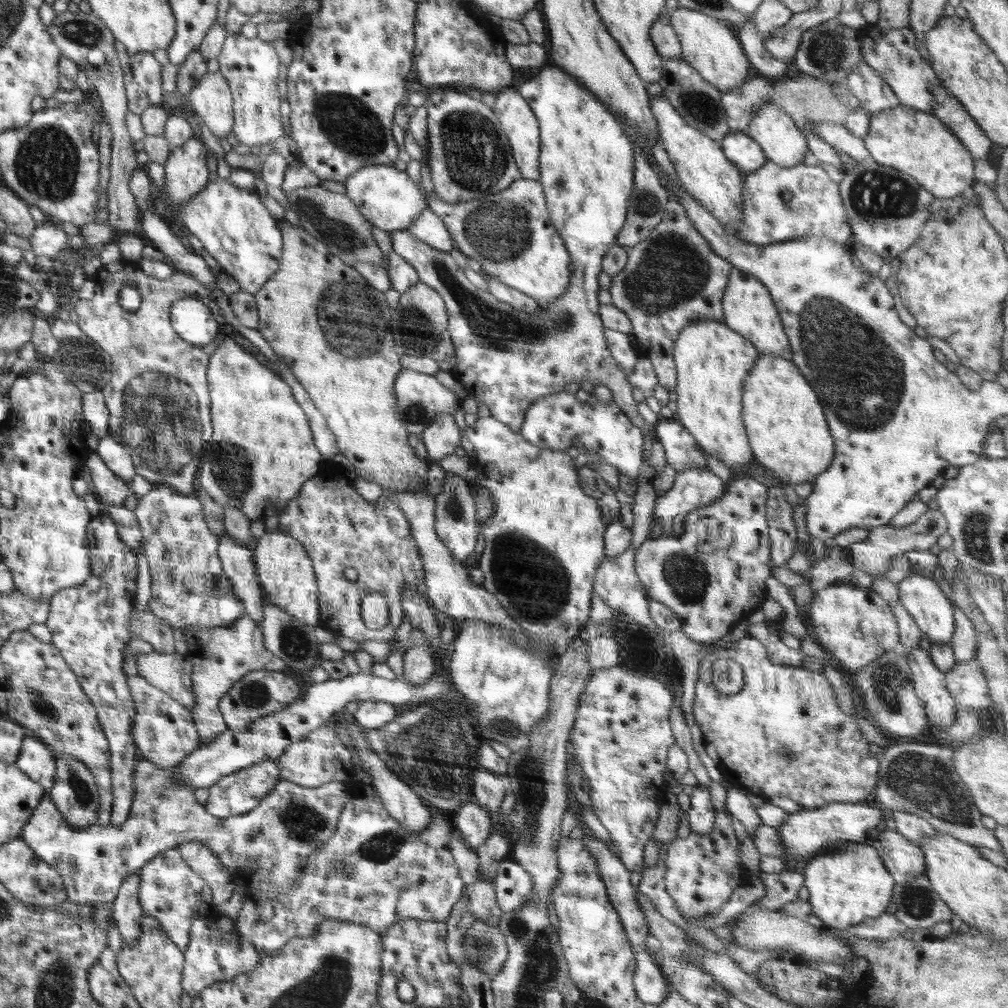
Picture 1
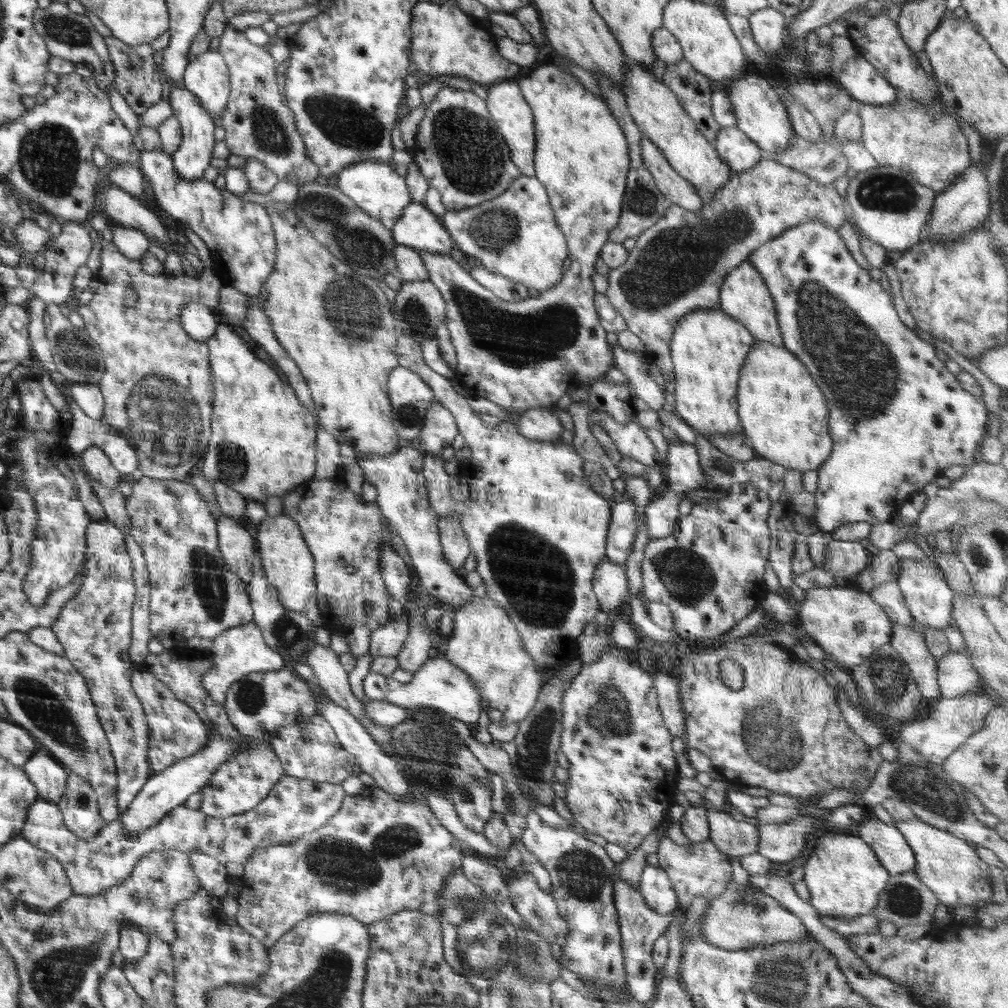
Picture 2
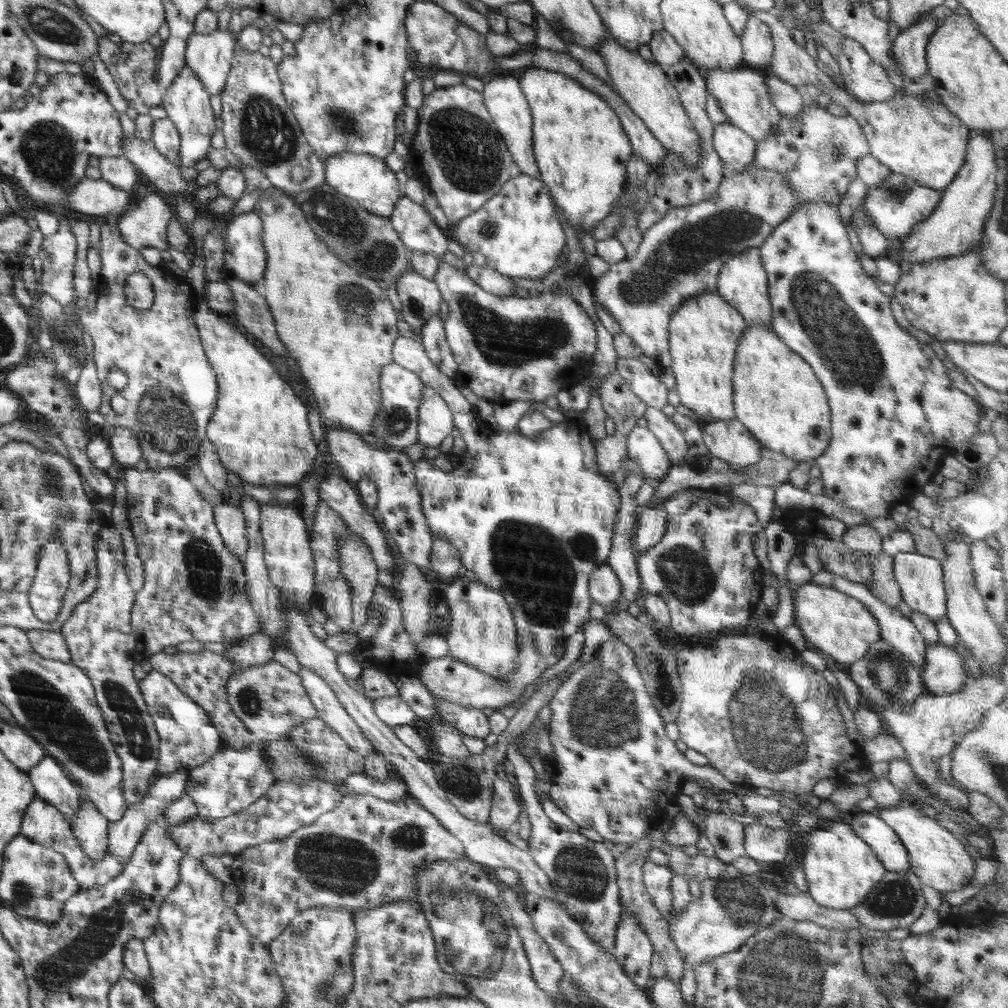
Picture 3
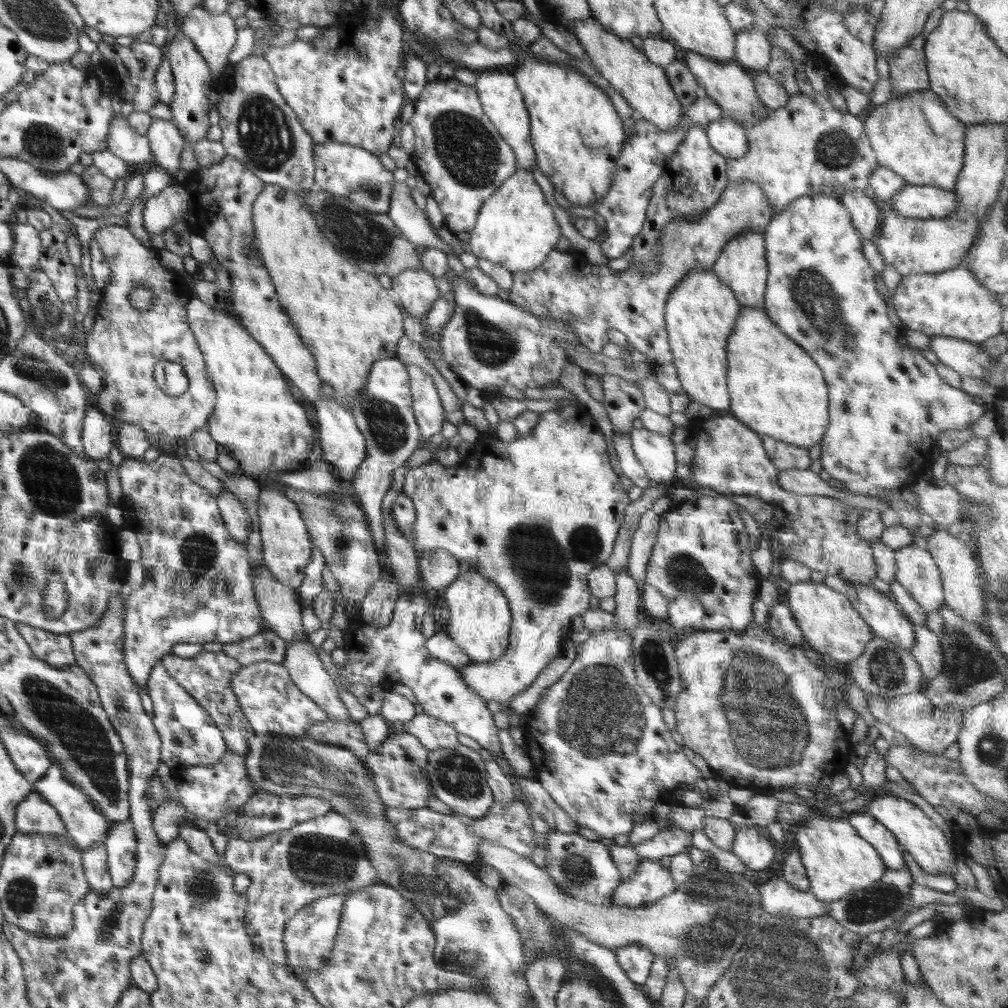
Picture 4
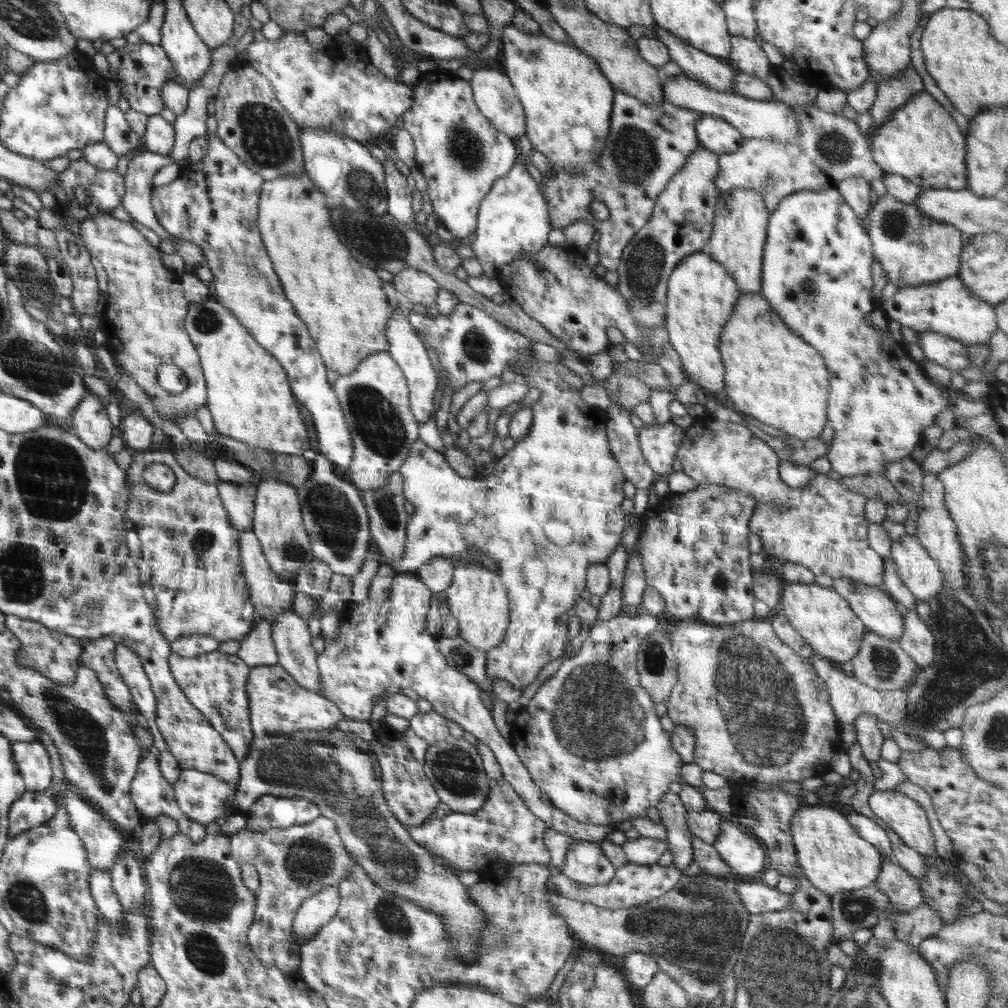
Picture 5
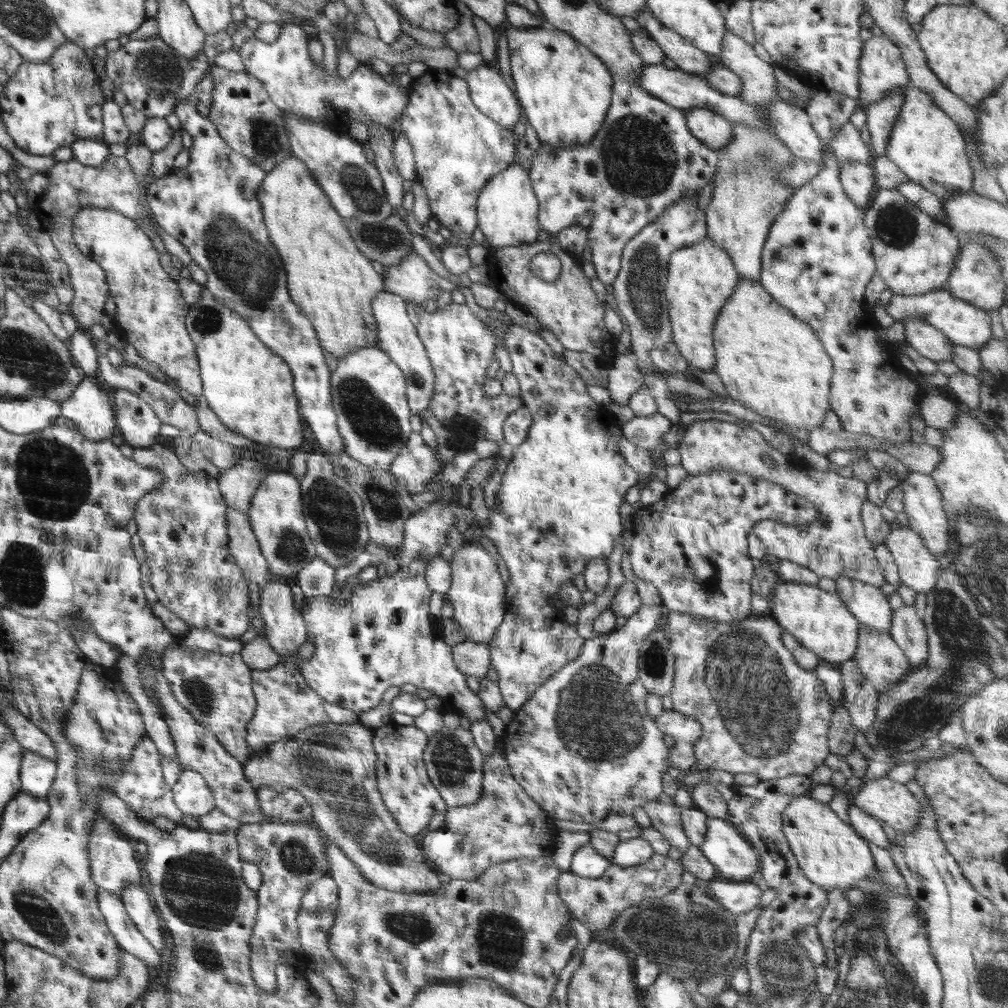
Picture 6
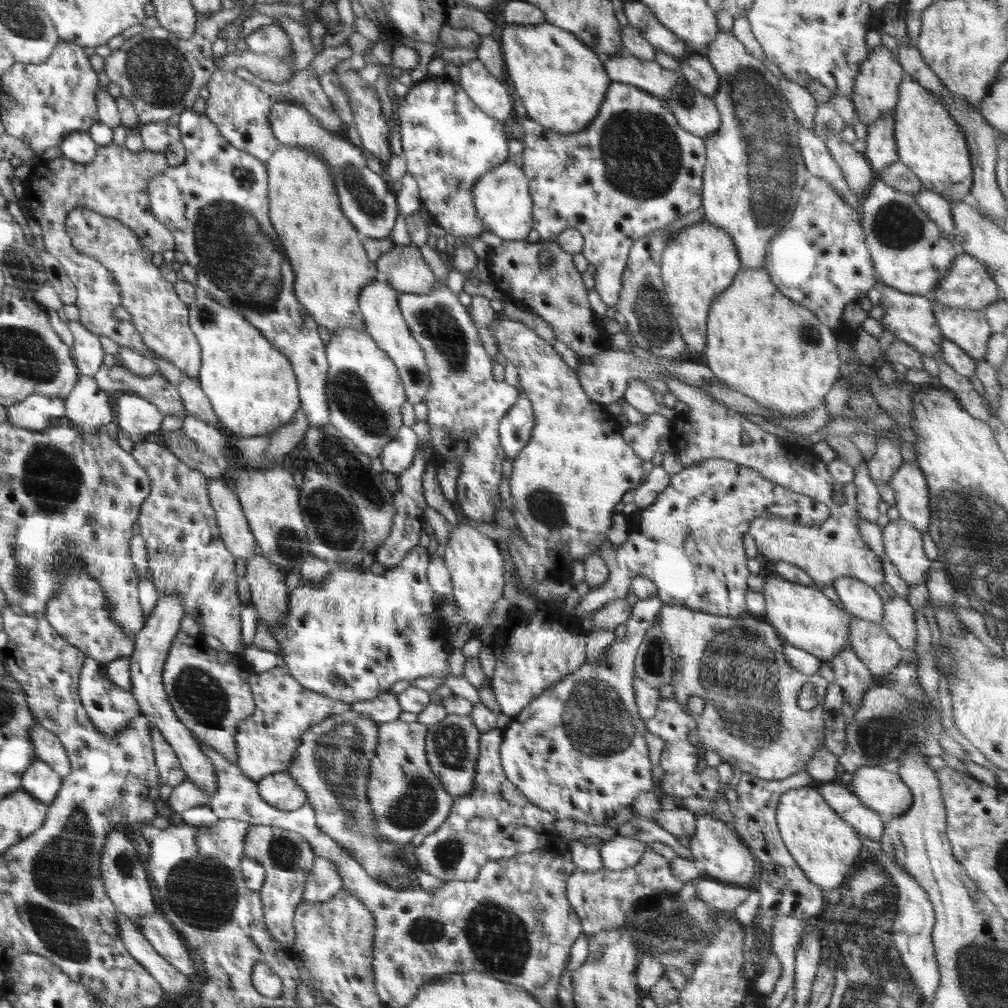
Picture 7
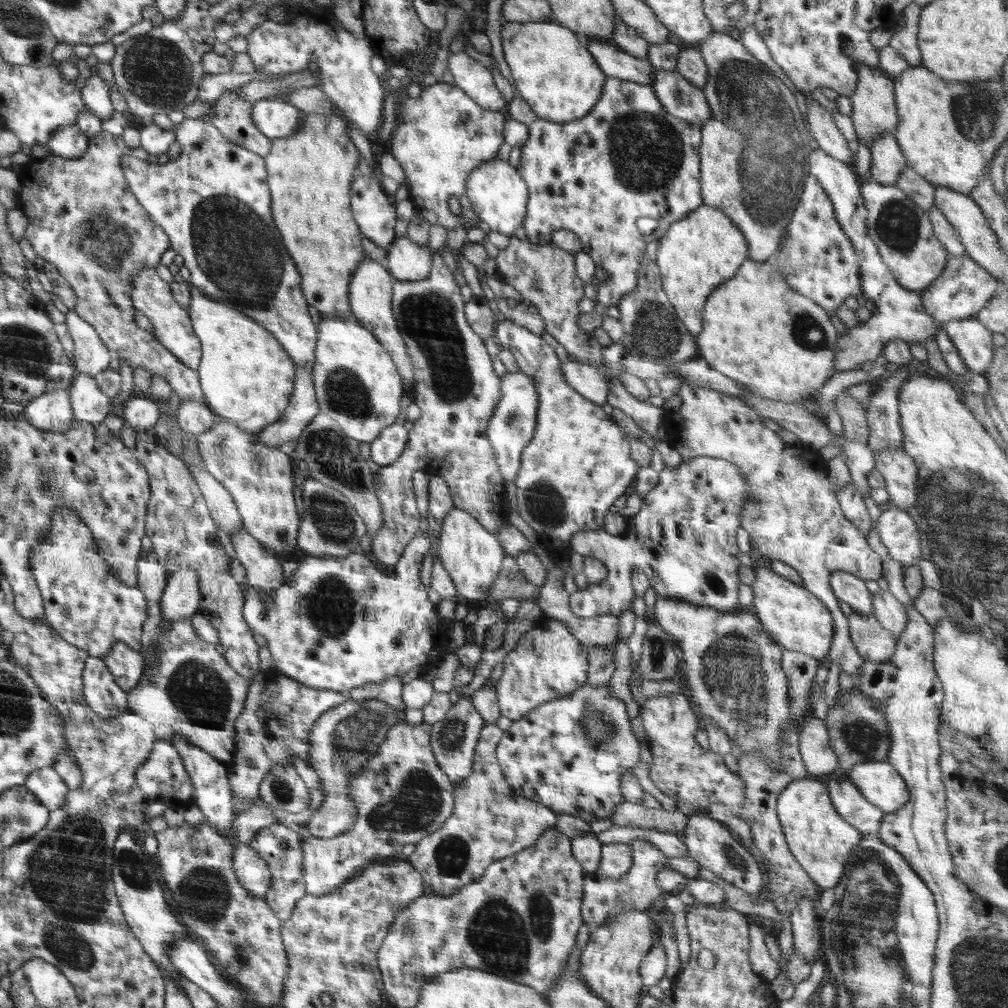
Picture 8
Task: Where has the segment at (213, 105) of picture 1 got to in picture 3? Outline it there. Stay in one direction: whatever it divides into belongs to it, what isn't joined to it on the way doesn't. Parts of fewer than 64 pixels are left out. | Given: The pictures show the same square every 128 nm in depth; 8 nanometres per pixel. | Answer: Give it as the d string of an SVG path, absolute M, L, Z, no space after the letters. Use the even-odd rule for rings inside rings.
M214 29L210 33L193 31L188 37L185 64L204 83L204 89L212 94L222 94L234 56L233 32Z

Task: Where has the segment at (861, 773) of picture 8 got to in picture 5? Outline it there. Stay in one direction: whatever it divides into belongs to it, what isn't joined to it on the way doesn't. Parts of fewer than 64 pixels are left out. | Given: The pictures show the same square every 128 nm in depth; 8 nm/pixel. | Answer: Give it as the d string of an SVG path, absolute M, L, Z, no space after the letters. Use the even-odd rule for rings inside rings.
M894 788L873 791L868 806L902 839L904 845L921 856L936 854L930 824L918 802Z

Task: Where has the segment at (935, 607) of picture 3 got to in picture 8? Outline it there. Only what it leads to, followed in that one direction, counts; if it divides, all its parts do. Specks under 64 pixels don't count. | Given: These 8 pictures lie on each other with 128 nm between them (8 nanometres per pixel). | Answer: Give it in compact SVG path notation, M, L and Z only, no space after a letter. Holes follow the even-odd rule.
M890 506L882 511L875 529L888 554L902 566L914 565L922 558L922 538L908 512Z

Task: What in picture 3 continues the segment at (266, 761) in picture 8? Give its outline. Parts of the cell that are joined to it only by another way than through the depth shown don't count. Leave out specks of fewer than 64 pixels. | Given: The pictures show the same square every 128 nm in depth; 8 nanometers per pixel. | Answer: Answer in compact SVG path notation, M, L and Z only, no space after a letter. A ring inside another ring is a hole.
M274 659L232 674L227 680L227 693L232 711L248 731L264 742L284 739L294 726L317 717L300 676Z

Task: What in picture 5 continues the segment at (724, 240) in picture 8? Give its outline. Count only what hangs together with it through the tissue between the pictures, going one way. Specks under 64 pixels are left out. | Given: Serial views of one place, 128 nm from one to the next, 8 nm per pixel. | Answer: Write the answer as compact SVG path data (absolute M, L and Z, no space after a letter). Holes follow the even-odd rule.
M704 251L682 257L667 282L664 322L668 340L682 359L682 368L688 373L690 382L711 395L720 393L725 387L718 343L722 327L734 312L738 290L726 267Z

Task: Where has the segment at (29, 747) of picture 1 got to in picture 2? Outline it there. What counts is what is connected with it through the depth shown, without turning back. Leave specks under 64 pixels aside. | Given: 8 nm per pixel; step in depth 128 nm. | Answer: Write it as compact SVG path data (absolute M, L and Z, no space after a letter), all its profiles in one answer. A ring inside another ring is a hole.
M43 748L34 752L24 766L29 779L37 786L40 798L58 803L62 799L68 783L69 772L65 765Z

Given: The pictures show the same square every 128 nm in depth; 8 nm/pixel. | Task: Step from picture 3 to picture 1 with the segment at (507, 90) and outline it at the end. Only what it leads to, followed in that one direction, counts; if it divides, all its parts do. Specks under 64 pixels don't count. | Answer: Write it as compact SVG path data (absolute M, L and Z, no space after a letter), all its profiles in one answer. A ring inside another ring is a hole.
M510 86L504 87L496 93L496 101L494 102L494 107L491 109L497 116L500 126L509 140L513 160L520 171L521 177L528 180L540 180L539 122L532 112L530 105L522 98L518 89Z

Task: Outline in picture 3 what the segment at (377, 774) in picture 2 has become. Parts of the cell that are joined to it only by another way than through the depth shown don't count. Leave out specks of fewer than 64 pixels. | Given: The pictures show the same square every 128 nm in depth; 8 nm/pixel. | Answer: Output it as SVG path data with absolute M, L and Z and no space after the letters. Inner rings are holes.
M300 667L298 676L316 707L316 716L331 726L346 741L350 749L362 753L364 758L377 752L370 740L364 736L362 729L342 707L332 687L320 675L310 668Z

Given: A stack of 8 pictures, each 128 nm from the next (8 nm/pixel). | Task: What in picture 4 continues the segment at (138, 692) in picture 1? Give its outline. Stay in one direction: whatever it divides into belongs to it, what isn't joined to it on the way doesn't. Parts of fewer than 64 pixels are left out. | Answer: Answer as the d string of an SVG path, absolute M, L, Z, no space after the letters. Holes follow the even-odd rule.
M161 658L156 659L146 684L153 724L161 740L161 761L172 770L218 764L229 750L222 731L210 718L208 711L168 674Z

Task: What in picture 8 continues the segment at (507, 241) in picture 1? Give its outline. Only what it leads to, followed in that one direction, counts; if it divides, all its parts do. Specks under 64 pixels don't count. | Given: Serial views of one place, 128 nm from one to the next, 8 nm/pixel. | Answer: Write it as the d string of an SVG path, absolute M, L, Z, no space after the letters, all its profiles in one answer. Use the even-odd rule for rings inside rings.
M494 159L484 162L468 173L466 196L478 219L486 224L486 230L496 230L500 234L511 237L516 228L522 226L528 204L529 190L520 176L517 167L504 160Z

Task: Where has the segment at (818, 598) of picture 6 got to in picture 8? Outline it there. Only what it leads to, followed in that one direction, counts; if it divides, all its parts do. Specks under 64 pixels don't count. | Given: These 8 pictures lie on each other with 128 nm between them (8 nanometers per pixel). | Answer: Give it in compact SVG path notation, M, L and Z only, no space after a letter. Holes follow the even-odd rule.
M763 565L755 567L756 579L752 582L754 600L753 612L760 620L771 640L784 650L802 652L820 659L830 652L834 635L834 620L830 610L803 585L794 584L790 579L778 576Z

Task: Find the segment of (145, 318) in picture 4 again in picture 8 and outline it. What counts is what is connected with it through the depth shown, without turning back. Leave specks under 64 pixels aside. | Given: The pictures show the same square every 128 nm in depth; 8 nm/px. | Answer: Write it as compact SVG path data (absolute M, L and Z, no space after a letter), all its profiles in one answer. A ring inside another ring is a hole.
M144 268L144 271L134 276L132 296L134 307L138 307L152 323L154 338L185 366L197 371L201 360L201 342L194 332L189 311L174 300L169 283L159 278L155 268Z

